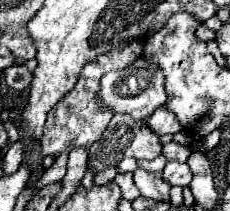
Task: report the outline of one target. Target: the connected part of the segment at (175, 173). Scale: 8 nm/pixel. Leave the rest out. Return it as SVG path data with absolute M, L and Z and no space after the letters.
M168 162L164 168L164 180L168 180L172 186L188 186L192 180L192 172L188 164Z

